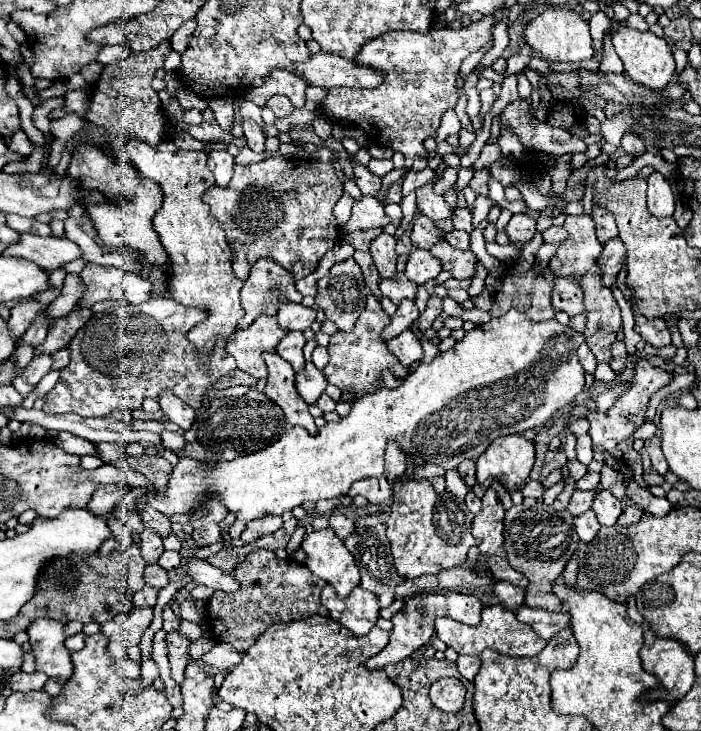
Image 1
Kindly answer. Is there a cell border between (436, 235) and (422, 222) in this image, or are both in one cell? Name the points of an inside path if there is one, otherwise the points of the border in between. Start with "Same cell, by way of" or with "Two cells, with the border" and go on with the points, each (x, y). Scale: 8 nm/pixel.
Same cell, by way of (430, 227)

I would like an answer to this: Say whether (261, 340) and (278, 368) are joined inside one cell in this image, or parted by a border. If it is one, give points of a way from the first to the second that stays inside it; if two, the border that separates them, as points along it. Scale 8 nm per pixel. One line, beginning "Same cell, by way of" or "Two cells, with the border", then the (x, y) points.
Two cells, with the border (266, 378), (267, 365), (264, 361), (263, 354), (265, 352), (276, 353)

